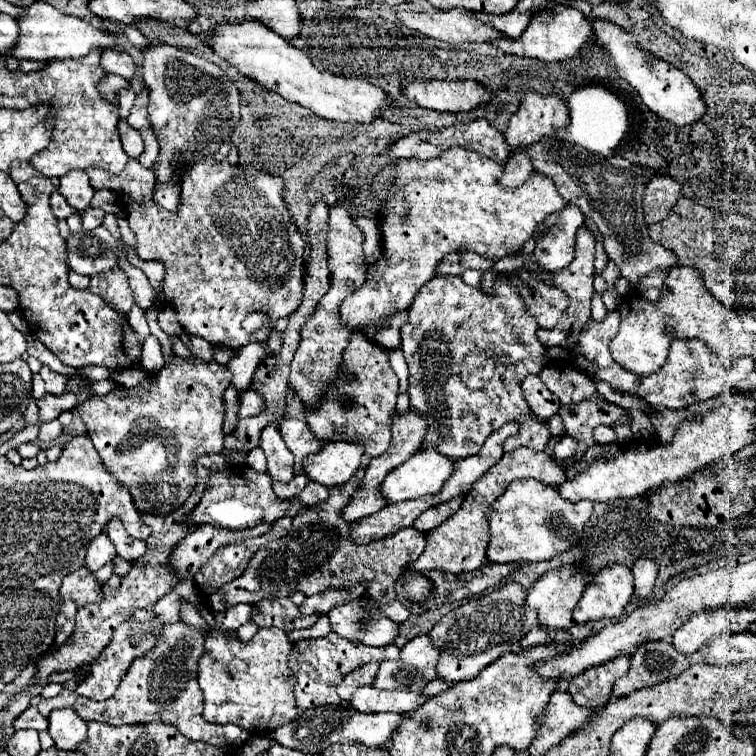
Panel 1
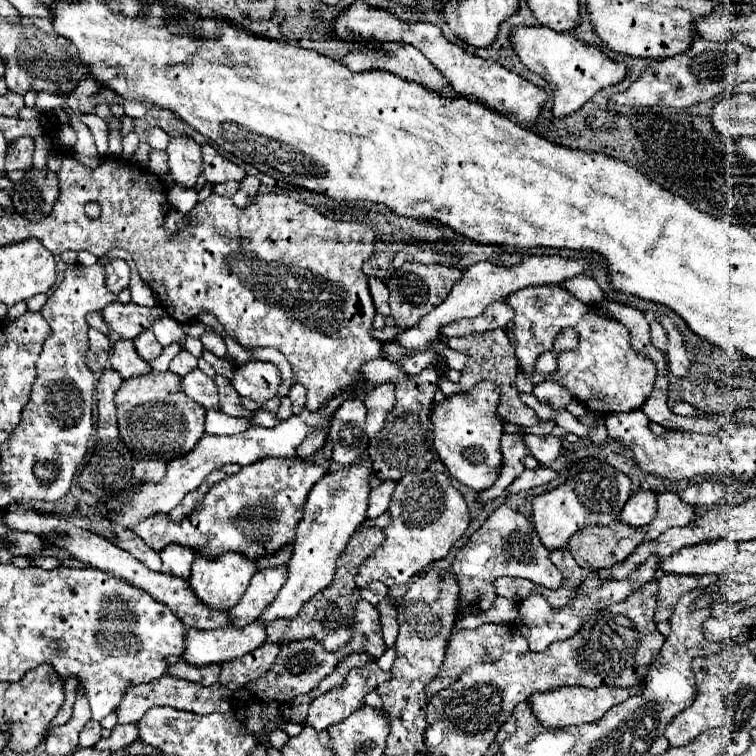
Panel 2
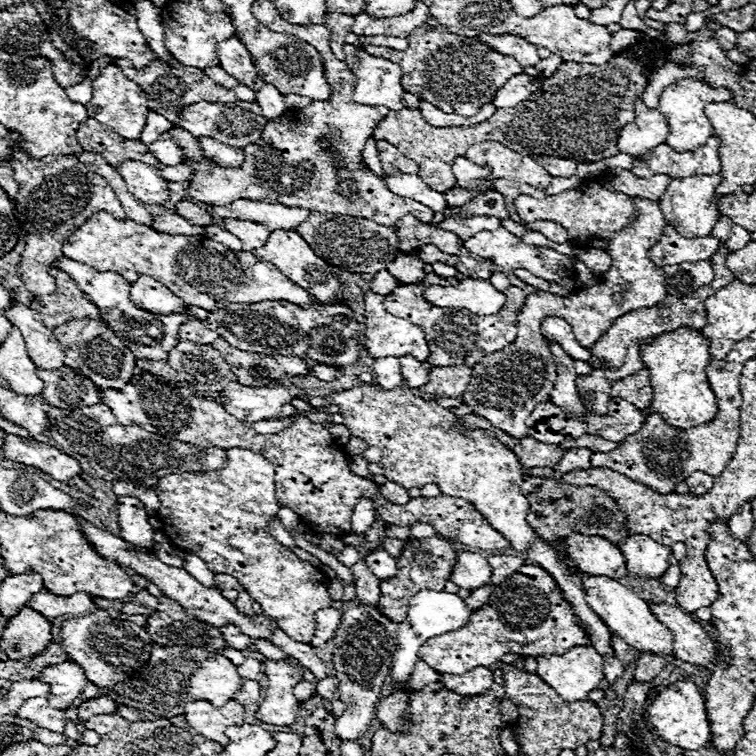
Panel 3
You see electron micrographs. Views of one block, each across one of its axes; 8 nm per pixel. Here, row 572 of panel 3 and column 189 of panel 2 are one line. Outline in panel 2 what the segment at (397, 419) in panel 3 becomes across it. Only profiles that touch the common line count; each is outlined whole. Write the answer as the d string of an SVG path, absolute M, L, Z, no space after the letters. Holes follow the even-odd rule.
M170 544L160 552L160 560L162 560L162 570L164 574L172 574L172 576L180 576L184 580L190 578L190 566L194 560L194 550L178 546L178 544Z

